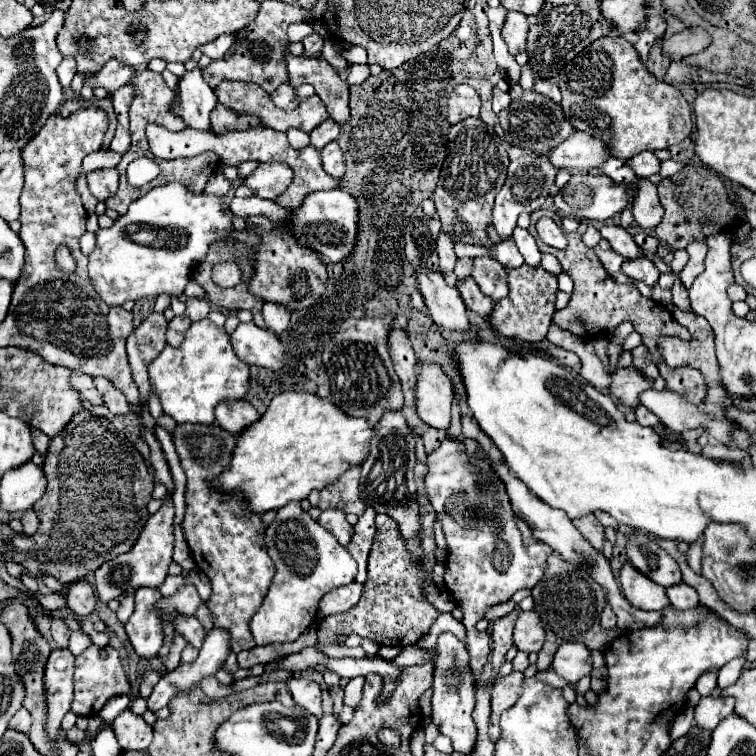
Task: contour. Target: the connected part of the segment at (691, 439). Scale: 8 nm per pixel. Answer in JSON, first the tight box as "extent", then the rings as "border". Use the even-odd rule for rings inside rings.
{"extent":[682,428,704,454],"border":[[[701,428],[684,431],[682,438],[686,440],[686,448],[694,454],[700,454],[700,446],[696,444],[696,438],[699,438],[700,435],[704,433],[704,430]]]}

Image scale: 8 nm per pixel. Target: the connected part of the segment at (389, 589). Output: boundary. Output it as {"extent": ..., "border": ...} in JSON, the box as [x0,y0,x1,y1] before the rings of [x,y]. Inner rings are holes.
{"extent":[318,514,438,646],"border":[[[376,514],[376,540],[368,558],[368,578],[360,602],[348,612],[328,616],[318,628],[318,642],[328,646],[336,644],[338,636],[360,634],[382,646],[410,646],[416,644],[436,622],[438,612],[432,610],[430,602],[422,598],[422,590],[416,588],[416,560],[404,544],[400,528],[394,518]]]}

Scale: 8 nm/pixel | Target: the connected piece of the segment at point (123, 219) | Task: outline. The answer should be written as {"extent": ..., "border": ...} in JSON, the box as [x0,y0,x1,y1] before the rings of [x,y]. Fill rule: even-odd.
{"extent":[88,182,230,306],"border":[[[176,182],[152,188],[132,202],[114,226],[96,232],[98,244],[88,256],[90,280],[108,306],[122,306],[126,300],[138,300],[142,296],[178,296],[192,278],[192,270],[204,260],[210,242],[230,230],[230,218],[222,210],[218,196],[204,192],[192,194]],[[136,242],[152,242],[152,246]]]}

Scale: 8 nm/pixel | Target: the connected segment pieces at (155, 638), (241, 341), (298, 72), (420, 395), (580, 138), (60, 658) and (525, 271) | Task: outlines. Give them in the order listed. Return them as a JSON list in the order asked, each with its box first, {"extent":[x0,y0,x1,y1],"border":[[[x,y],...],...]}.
[{"extent":[126,588,163,658],"border":[[[152,588],[136,590],[136,608],[126,622],[126,634],[138,656],[152,658],[158,654],[163,644],[163,622],[154,604],[158,604],[162,594]]]},{"extent":[231,322,284,370],"border":[[[240,322],[231,335],[234,352],[248,364],[256,364],[270,370],[284,366],[284,348],[276,334],[258,328],[254,322]]]},{"extent":[288,52,350,124],"border":[[[288,52],[288,74],[288,82],[294,88],[298,88],[302,82],[310,82],[314,86],[316,94],[322,98],[330,118],[336,124],[344,124],[350,118],[348,84],[336,74],[336,70],[324,58],[294,58]]]},{"extent":[416,362,452,428],"border":[[[418,362],[416,378],[418,416],[434,428],[448,428],[452,404],[452,384],[448,376],[438,364]]]},{"extent":[548,132,608,174],"border":[[[586,132],[570,134],[562,144],[550,148],[548,160],[556,168],[576,170],[582,174],[592,174],[608,158],[608,148],[600,140],[592,140]]]},{"extent":[44,648,75,738],"border":[[[56,648],[52,650],[46,664],[44,684],[48,694],[48,734],[50,738],[58,736],[60,722],[64,714],[71,709],[74,687],[75,656],[70,650]]]},{"extent":[490,264,558,342],"border":[[[522,264],[520,268],[508,270],[510,274],[510,294],[508,298],[496,302],[494,314],[490,316],[492,328],[504,338],[516,338],[524,342],[542,342],[546,338],[548,326],[552,324],[552,316],[556,312],[554,308],[554,294],[558,290],[556,276],[546,272],[542,266],[528,266]]]}]

